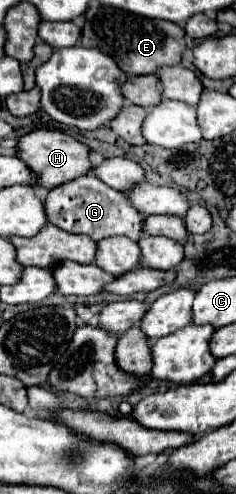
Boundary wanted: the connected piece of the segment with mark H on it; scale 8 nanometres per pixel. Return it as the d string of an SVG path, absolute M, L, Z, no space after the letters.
M35 129L27 133L25 137L21 137L19 139L19 159L23 159L39 175L37 185L43 185L47 189L53 189L61 183L87 175L93 169L93 163L89 161L89 147L53 129Z

